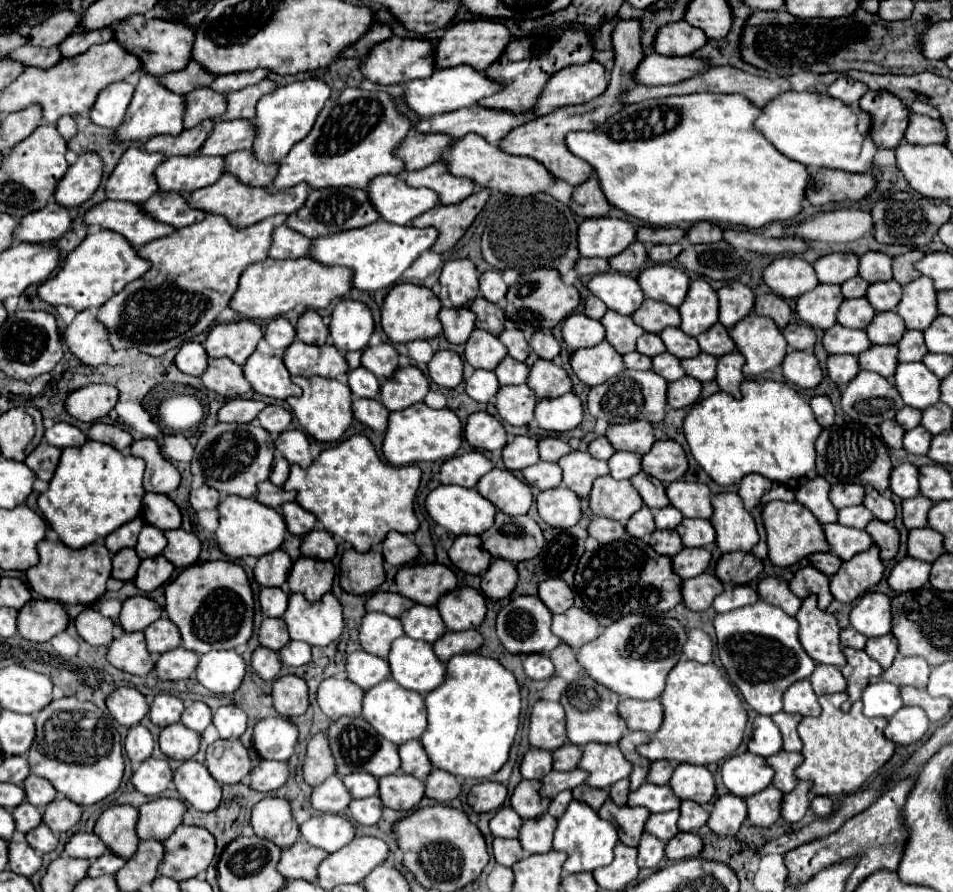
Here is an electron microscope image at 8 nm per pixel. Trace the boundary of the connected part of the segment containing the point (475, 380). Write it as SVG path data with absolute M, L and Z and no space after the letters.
M476 369L466 381L466 393L478 403L488 403L498 393L498 389L500 389L500 383L494 371Z

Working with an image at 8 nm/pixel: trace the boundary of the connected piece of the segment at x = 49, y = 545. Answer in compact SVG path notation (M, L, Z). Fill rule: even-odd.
M42 539L38 545L38 555L38 565L26 573L30 587L38 595L64 605L92 605L106 593L106 581L112 571L112 553L102 541L82 549L70 549L60 539Z

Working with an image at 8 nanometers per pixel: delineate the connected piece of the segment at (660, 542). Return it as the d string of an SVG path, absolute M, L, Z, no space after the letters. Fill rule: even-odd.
M656 529L652 533L652 541L650 545L660 553L660 555L668 555L668 557L674 557L676 553L680 553L684 549L682 545L682 539L676 531L662 531L662 529Z

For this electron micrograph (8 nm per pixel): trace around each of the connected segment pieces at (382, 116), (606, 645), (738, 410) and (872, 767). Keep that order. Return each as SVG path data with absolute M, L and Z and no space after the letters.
M344 89L336 99L330 99L320 111L312 131L292 147L286 159L280 161L278 175L268 187L270 195L282 189L306 183L310 189L352 187L364 189L370 179L384 173L402 173L404 163L392 155L392 147L400 143L412 129L412 123L400 115L392 97L384 91Z
M626 615L624 619L606 627L598 639L586 643L578 651L578 659L592 679L616 691L620 697L658 699L664 691L666 675L680 661L684 643L686 627L676 619Z
M750 381L742 385L742 399L718 391L708 399L694 405L684 419L684 435L690 445L694 459L706 469L706 473L718 485L734 485L748 473L760 473L770 481L788 485L790 489L802 487L806 481L816 477L816 449L814 443L822 433L822 425L816 421L808 401L788 383L780 381Z
M848 693L820 697L822 713L818 717L804 717L798 727L800 739L804 743L804 763L796 769L796 777L812 781L814 795L838 797L854 793L894 755L896 745L884 737L884 727L888 725L888 719L866 717L862 713L862 701L854 701L850 711L844 713L840 705L846 699Z

